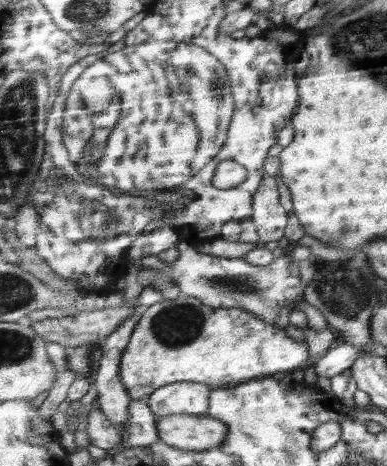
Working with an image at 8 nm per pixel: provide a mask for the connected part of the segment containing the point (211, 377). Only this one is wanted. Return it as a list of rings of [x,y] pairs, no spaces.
[[[183,293],[179,298],[167,299],[143,310],[143,316],[125,351],[121,374],[130,395],[139,400],[150,397],[156,390],[176,382],[202,382],[217,390],[271,377],[277,372],[305,369],[313,361],[308,341],[295,340],[277,323],[271,324],[247,309],[213,308],[191,293]]]

